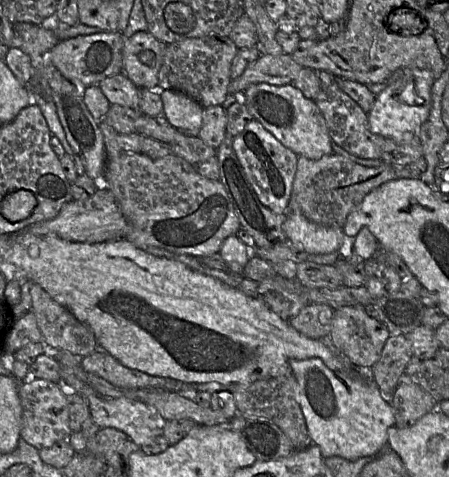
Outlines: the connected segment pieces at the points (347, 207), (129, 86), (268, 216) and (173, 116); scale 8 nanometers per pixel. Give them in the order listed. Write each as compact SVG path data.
M335 153L318 160L298 156L291 196L309 221L322 226L342 228L349 213L367 194L394 179L394 166L385 163L378 167L366 167Z
M123 73L103 79L98 86L111 105L139 109L139 88Z
M226 133L224 140L217 149L216 157L219 165L219 181L224 186L237 214L240 226L249 233L258 248L268 248L273 244L285 241L286 235L283 231L283 223L286 219L284 213L275 214L261 204L253 188L249 184L243 168L233 149L234 137Z
M160 90L163 116L171 126L197 136L203 121L204 108L190 96L172 90Z

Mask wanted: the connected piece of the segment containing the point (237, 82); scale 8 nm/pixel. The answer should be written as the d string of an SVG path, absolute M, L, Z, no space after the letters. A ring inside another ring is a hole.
M261 54L256 61L247 66L240 77L230 82L228 93L240 97L249 86L257 83L276 86L293 84L302 68L289 54Z

